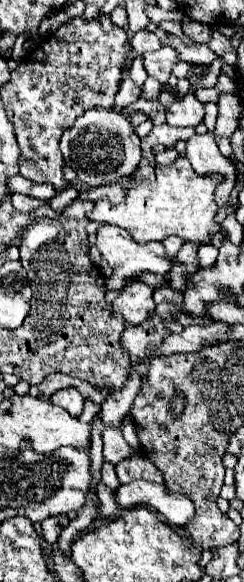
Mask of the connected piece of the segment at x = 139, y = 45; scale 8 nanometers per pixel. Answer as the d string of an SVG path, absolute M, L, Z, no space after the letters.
M141 29L141 31L137 31L137 33L133 35L133 39L131 39L131 45L133 45L135 53L157 51L157 49L161 47L161 43L159 43L157 35L155 35L155 33L151 33L151 31L147 31L147 29Z

